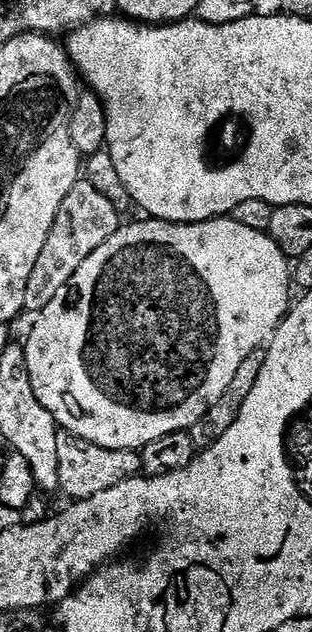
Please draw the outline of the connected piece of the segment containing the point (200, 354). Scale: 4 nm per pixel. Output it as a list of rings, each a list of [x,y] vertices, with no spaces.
[[[141,219],[145,221],[137,221],[134,225],[129,223],[122,224],[121,228],[115,231],[115,235],[111,235],[111,239],[107,239],[107,243],[103,243],[103,247],[99,247],[99,251],[93,252],[88,259],[79,267],[79,271],[75,271],[75,275],[71,275],[71,279],[67,283],[67,287],[61,288],[55,295],[55,299],[51,299],[51,303],[47,303],[47,307],[43,307],[41,313],[36,314],[33,330],[29,333],[29,338],[23,341],[25,354],[27,355],[27,371],[31,371],[31,387],[35,387],[35,395],[39,399],[39,403],[43,403],[43,407],[47,407],[47,411],[51,411],[51,415],[57,420],[58,426],[64,432],[74,433],[76,437],[87,439],[91,443],[95,443],[104,449],[132,449],[140,451],[144,449],[147,443],[151,443],[155,439],[163,439],[163,435],[171,435],[175,431],[184,429],[186,431],[192,429],[195,423],[199,423],[199,419],[203,419],[203,415],[207,415],[207,411],[211,407],[215,407],[215,402],[223,395],[223,391],[227,391],[227,387],[231,384],[231,379],[235,379],[235,375],[239,371],[243,359],[247,359],[247,355],[251,355],[251,351],[262,348],[277,332],[281,321],[285,318],[286,313],[291,308],[291,300],[289,301],[289,281],[291,285],[291,265],[287,260],[285,252],[274,243],[268,233],[260,233],[259,231],[251,231],[251,227],[243,227],[243,223],[235,223],[231,219],[218,219],[216,221],[195,221],[192,223],[178,223],[176,221],[159,221],[156,219]]]

